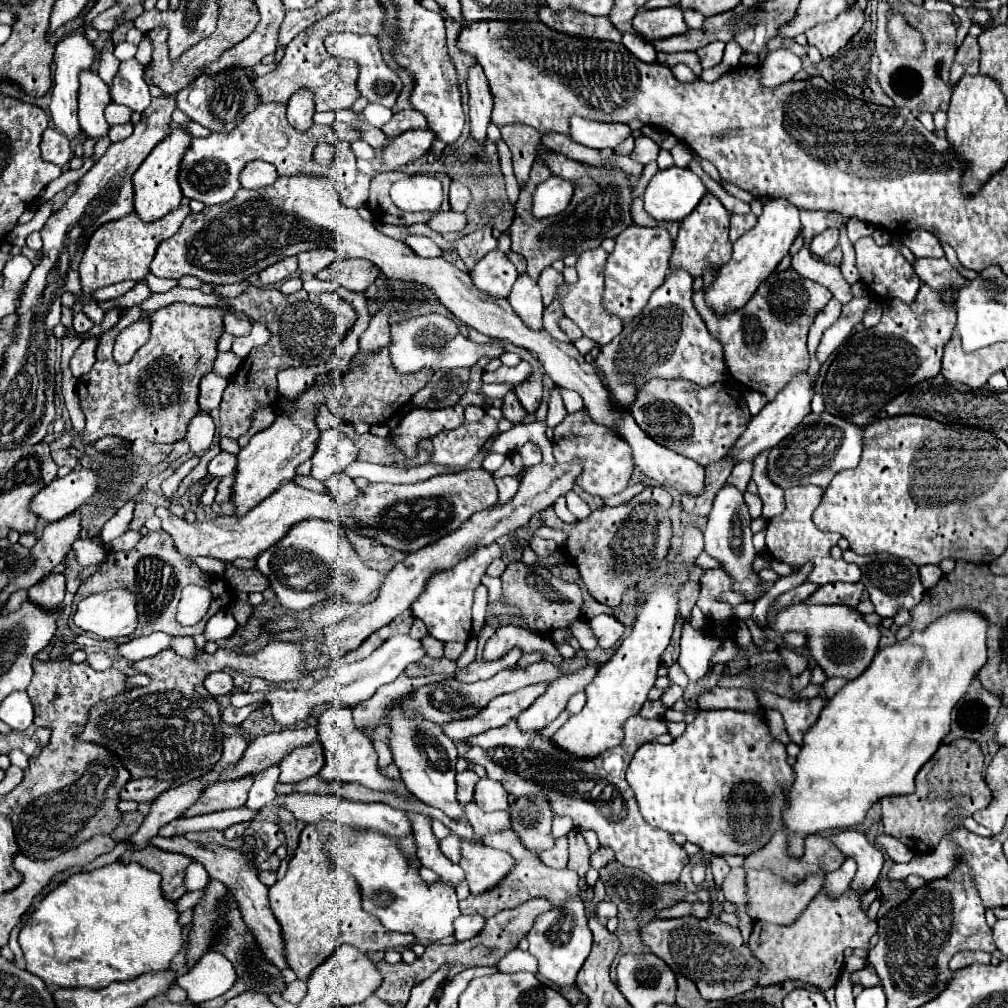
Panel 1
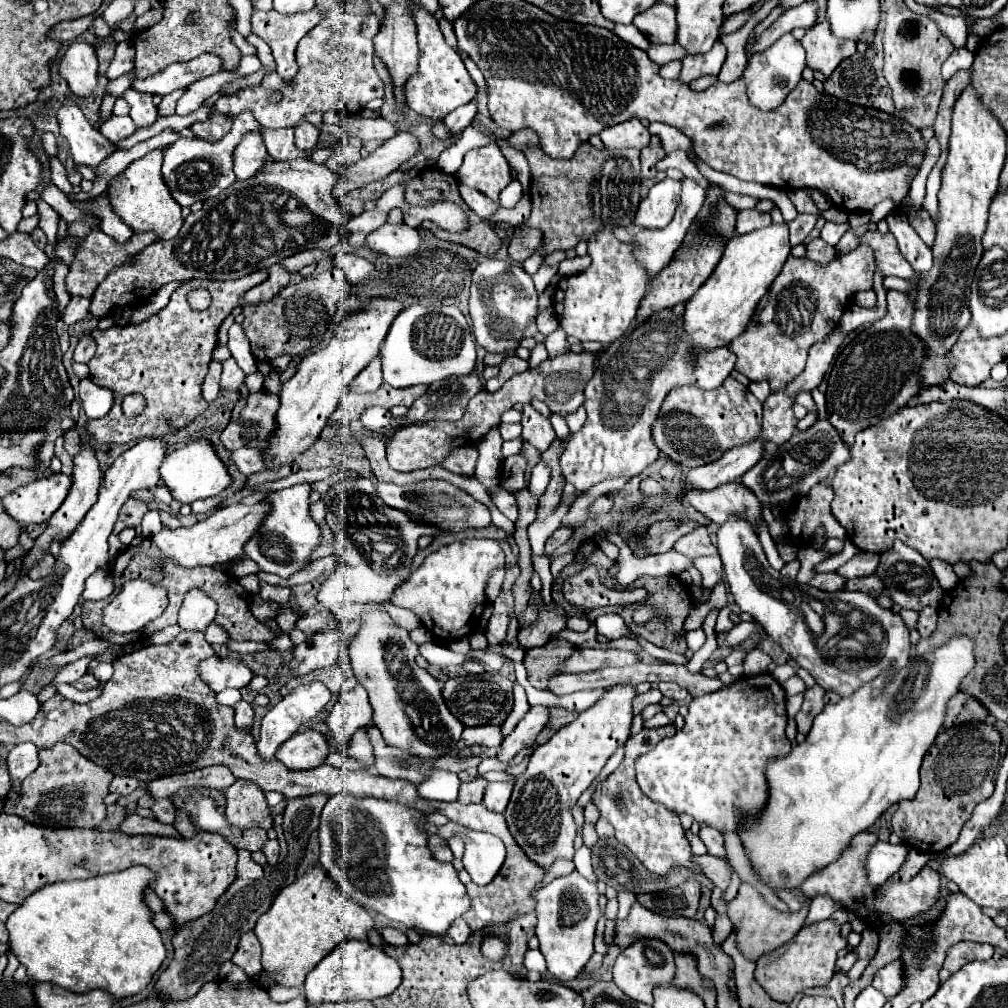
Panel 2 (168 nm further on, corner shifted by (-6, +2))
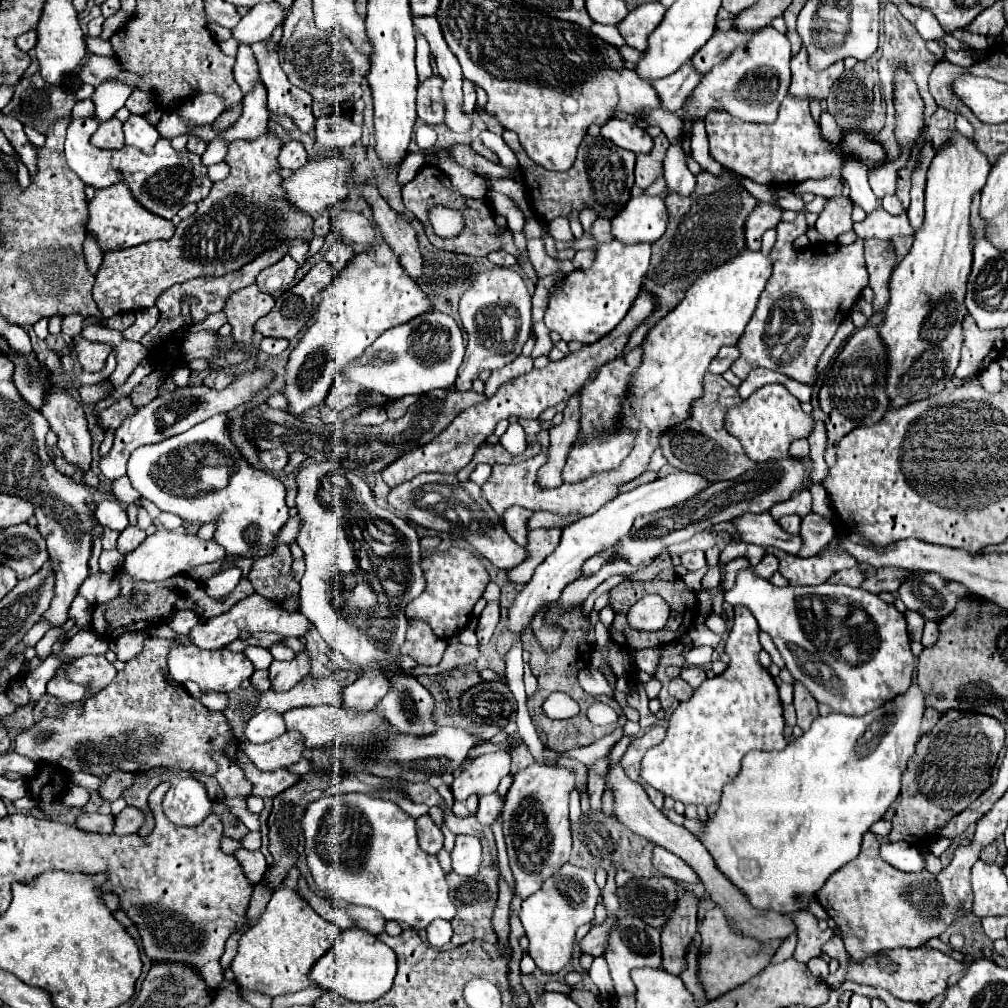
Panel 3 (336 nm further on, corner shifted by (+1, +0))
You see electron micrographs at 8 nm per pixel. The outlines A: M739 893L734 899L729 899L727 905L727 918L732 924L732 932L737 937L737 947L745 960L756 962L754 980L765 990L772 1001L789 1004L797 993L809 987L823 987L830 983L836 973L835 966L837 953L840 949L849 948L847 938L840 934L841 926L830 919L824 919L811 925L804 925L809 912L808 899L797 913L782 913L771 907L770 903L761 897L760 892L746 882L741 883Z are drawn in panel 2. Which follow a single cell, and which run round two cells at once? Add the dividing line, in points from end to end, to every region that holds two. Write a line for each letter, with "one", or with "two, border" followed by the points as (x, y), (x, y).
A: two, border (804, 925), (790, 940), (767, 953), (756, 962)

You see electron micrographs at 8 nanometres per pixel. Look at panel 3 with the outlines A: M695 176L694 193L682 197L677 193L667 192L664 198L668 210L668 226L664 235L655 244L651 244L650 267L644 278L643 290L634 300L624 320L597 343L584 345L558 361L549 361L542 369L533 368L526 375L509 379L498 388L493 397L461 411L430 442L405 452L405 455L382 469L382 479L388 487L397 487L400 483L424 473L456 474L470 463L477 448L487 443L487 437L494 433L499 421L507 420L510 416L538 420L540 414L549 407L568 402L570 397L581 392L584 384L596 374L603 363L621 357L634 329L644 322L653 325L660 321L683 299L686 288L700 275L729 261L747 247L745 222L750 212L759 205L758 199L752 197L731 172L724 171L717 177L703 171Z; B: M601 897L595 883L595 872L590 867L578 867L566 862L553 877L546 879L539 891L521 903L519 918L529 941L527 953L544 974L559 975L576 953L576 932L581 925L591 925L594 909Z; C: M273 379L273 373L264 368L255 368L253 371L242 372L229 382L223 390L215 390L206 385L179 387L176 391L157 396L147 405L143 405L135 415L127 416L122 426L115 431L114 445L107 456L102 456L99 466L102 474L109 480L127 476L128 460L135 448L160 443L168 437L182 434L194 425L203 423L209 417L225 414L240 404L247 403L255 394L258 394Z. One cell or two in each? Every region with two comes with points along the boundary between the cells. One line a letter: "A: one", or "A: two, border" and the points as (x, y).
A: two, border (643, 290), (648, 290), (657, 302), (653, 312), (646, 319), (647, 321)
B: one
C: one

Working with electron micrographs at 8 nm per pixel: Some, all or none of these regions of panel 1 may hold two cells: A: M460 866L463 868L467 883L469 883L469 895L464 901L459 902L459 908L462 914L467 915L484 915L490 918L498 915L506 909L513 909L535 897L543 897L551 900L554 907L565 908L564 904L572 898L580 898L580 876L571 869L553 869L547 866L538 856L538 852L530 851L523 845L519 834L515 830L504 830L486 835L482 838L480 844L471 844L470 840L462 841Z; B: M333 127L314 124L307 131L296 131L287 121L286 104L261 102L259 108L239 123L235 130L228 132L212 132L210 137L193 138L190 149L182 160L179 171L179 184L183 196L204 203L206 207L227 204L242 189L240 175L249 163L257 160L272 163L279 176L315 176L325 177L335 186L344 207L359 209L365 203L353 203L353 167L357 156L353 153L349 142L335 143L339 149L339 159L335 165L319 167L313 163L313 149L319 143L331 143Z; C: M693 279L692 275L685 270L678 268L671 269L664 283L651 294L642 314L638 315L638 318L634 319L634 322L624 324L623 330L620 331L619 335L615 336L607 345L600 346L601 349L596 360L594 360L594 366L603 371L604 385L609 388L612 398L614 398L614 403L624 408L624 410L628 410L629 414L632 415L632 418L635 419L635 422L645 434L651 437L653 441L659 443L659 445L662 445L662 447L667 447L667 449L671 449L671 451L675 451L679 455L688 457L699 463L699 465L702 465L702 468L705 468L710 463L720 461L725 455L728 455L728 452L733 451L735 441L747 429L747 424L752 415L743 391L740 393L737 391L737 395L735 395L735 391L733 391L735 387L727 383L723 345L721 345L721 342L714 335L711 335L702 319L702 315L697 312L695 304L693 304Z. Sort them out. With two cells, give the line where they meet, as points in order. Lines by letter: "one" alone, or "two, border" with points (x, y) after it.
A: two, border (480, 843), (507, 852), (515, 860), (516, 864), (499, 885), (481, 894), (471, 894)
B: one
C: two, border (726, 381), (702, 385), (686, 378), (656, 375), (645, 379), (636, 388), (628, 409)

